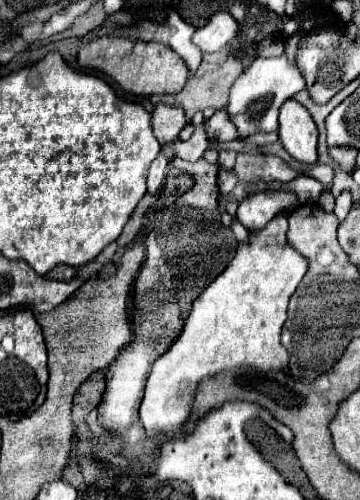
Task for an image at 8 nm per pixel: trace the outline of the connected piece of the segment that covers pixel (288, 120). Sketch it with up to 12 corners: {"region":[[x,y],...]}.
{"region":[[292,98],[280,140],[294,160],[316,164],[318,128]]}

